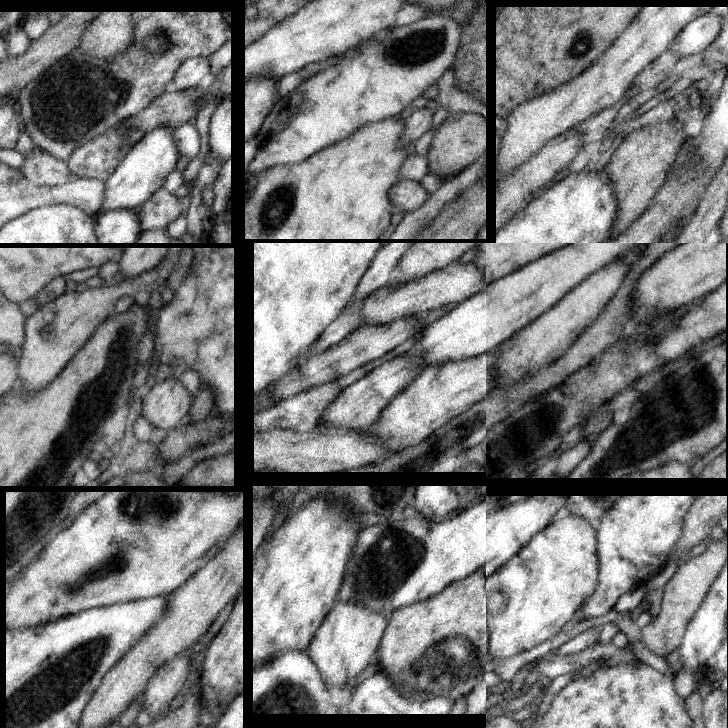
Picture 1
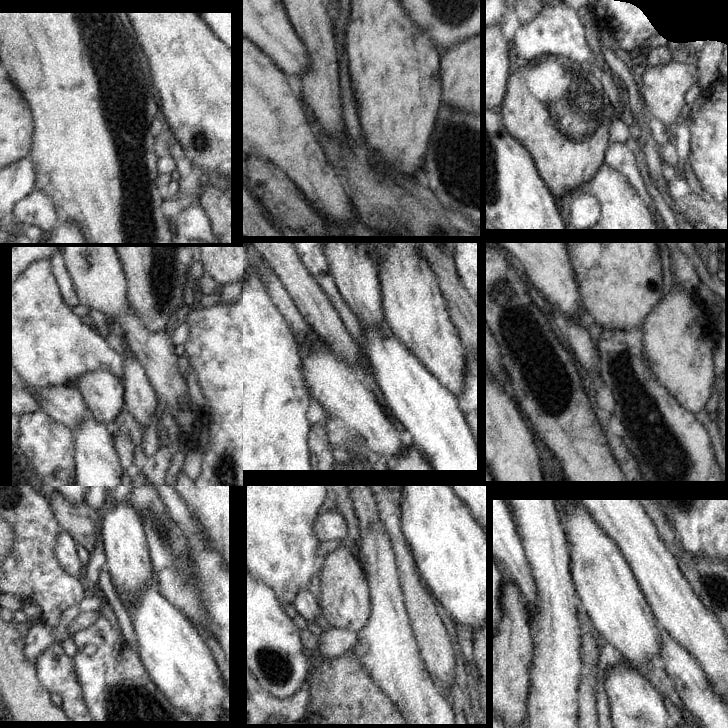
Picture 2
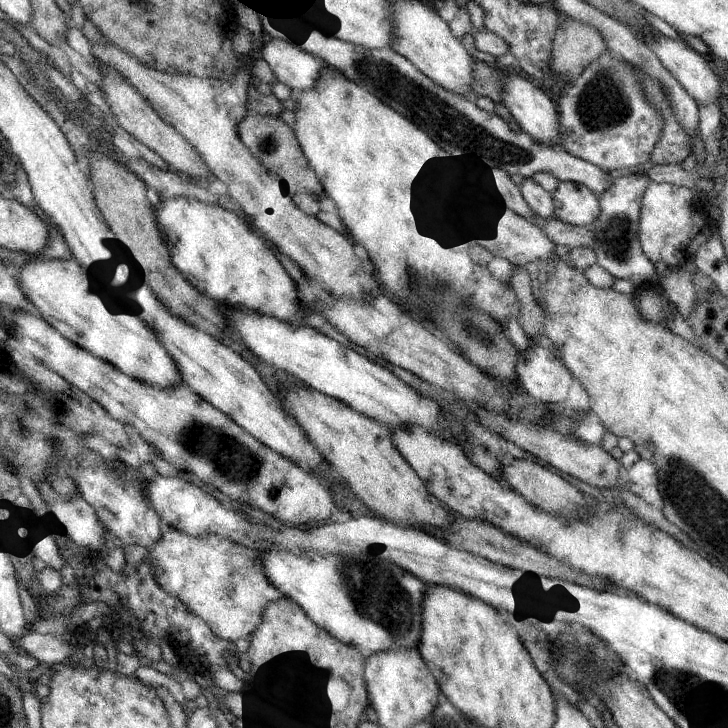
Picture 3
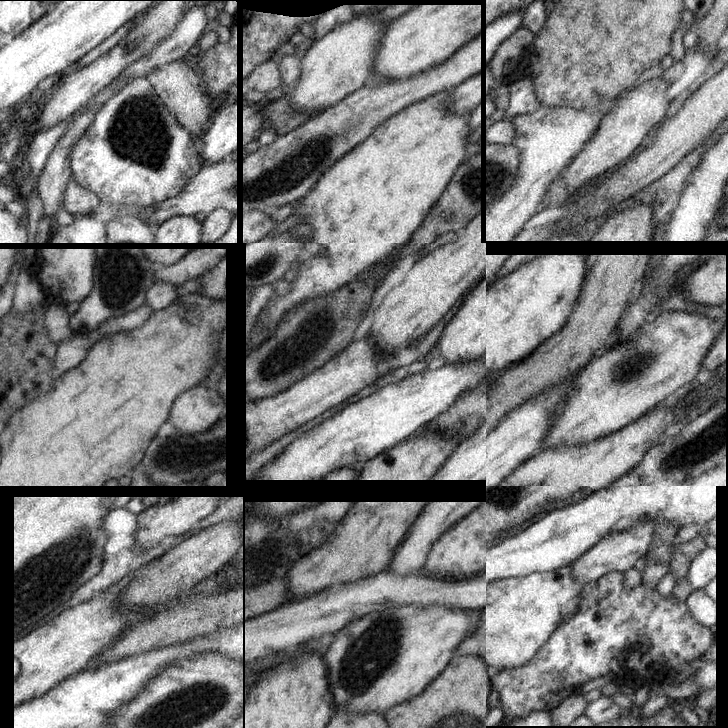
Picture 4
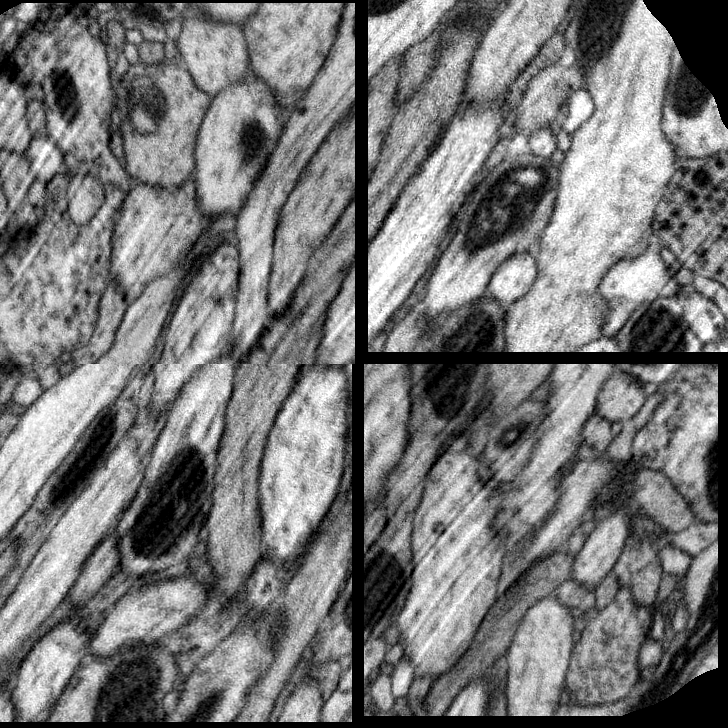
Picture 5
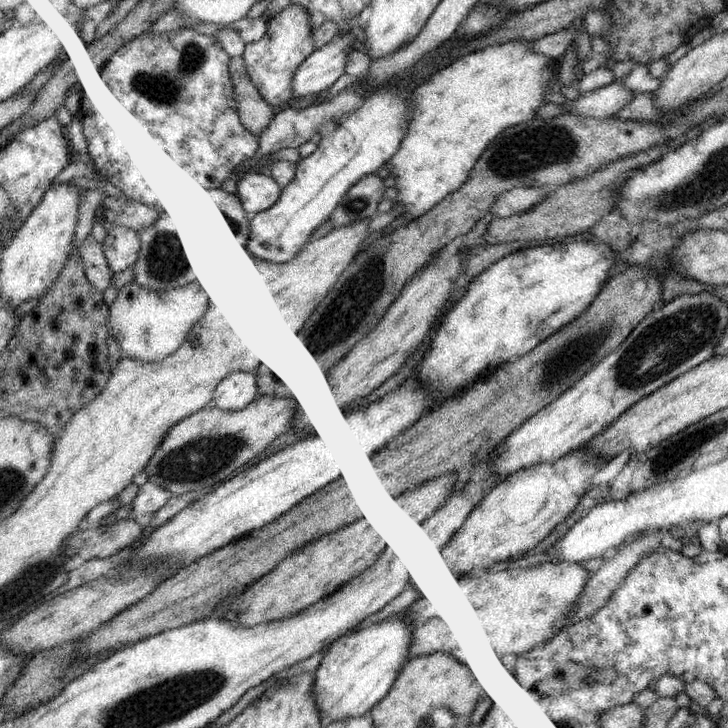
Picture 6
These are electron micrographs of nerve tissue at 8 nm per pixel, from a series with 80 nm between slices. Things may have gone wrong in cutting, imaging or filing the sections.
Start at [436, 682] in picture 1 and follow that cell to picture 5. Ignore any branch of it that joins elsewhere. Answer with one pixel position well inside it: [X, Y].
[158, 151]

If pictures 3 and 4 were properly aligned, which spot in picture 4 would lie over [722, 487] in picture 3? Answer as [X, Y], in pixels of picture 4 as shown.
[46, 536]

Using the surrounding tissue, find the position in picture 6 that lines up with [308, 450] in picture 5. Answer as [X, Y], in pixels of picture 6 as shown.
[524, 297]

